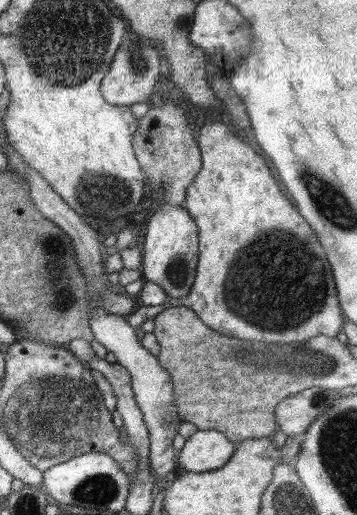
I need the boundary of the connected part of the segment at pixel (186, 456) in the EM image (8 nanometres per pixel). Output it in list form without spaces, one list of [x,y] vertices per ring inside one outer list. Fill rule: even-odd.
[[[198,430],[187,437],[177,454],[178,466],[186,472],[220,469],[235,453],[235,444],[218,430]]]

